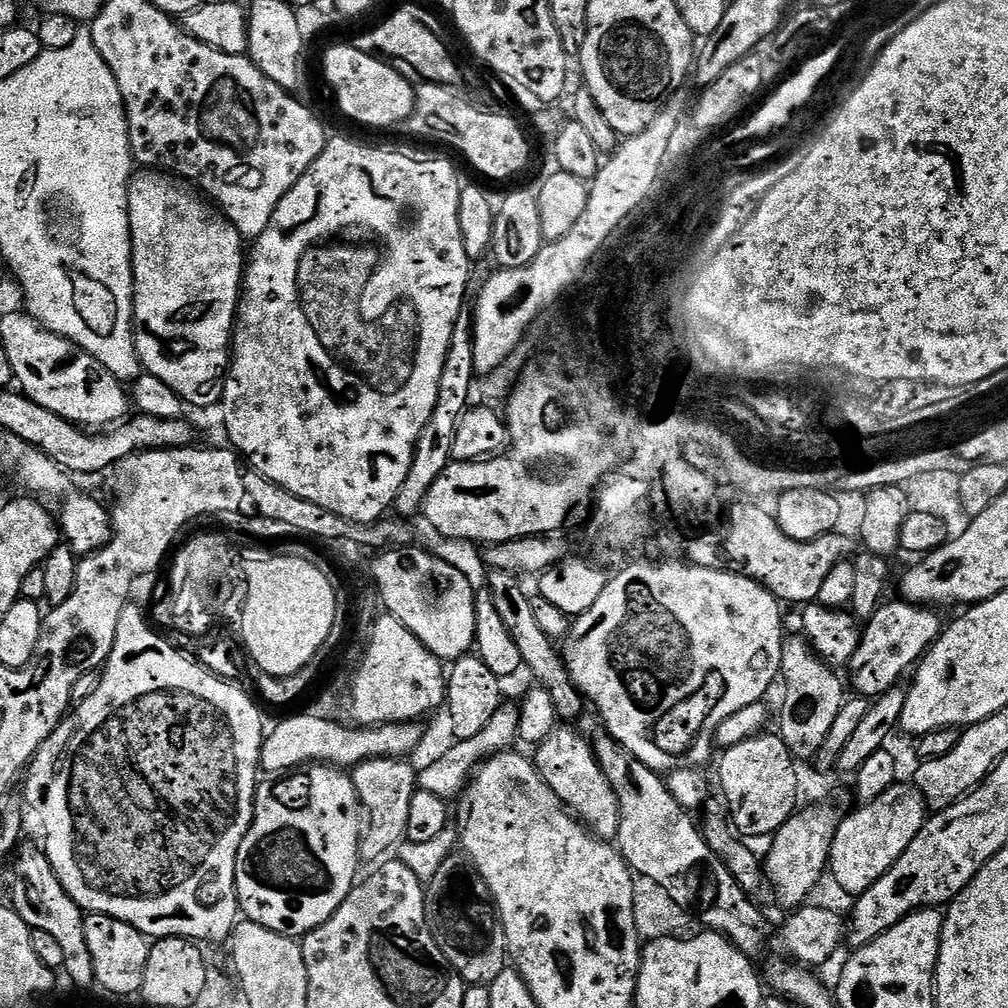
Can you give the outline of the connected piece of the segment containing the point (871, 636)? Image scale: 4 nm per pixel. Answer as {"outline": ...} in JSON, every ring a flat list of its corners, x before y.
{"outline":[[895,599,881,603,880,609,863,625,860,645,850,665,852,684,864,698,875,698,897,687,901,683,900,675,927,653,942,631,940,616,936,613,939,611]]}

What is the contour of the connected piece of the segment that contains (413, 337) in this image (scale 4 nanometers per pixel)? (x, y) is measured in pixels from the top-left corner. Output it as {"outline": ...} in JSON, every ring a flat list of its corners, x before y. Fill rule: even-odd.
{"outline":[[336,136,333,140,331,137,325,143,322,154,310,166,310,170,306,170,304,177,292,187,286,194,286,198,282,198,282,202,278,202,278,206,270,218,270,226,266,226,266,230,262,230,262,234,255,237,253,244,256,245,253,248,251,245,250,248,250,259,244,269,242,295,236,309,234,335,230,345,230,363,222,380,222,385,224,384,222,405,225,408,228,444,240,453,255,472,262,474,270,482,290,490,290,494,298,494,298,498,306,498,306,502,314,502,314,506,322,506,325,510,334,510,334,514,359,524,372,524,389,515,390,509,398,498,398,490,402,490,402,482,406,482,406,474,410,474,418,438,422,434,422,430,426,430,426,422,430,422,430,418,438,406,438,386,442,382,442,368,446,366,446,354,450,350,450,338,454,334,454,326,465,311,464,299,468,296,468,275,471,274,473,268,466,254,466,246,462,246,462,230,458,226,458,202,460,201,461,187,462,179,460,180,455,166,448,160,415,160,412,156,403,156,400,152,387,152,384,148,371,148,368,144,347,140,344,136]]}

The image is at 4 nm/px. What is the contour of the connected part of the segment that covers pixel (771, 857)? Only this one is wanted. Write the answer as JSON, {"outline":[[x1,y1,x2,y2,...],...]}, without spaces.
{"outline":[[831,802,809,804,801,807,791,819,771,837,772,849,762,860,763,875,770,888,776,891,776,900,787,910,795,910,809,899,817,883,825,875,828,855,834,842,834,834,842,819]]}

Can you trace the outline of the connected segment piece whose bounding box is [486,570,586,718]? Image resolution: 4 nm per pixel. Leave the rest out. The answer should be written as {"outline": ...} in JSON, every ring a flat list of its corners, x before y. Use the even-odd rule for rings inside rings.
{"outline":[[495,570,487,573,486,587,494,598,494,606,498,609,498,614,502,617,502,622,506,622,506,630,514,638,518,645,519,652,524,659,524,668,532,671,532,676,539,687,545,688,552,694,554,710,557,717,580,716,586,709,586,701,577,690,576,684,572,680,572,675,564,665,564,657,561,649,554,645,553,637,547,636,538,626,538,621,534,619,534,606,532,605,532,596,524,593,524,588,519,584,517,577,510,572,498,572]]}

